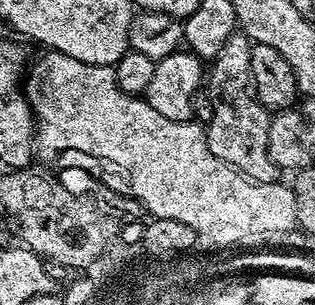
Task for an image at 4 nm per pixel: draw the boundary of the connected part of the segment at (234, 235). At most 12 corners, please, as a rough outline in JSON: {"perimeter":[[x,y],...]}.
{"perimeter":[[44,52],[33,149],[211,245],[297,225],[290,184],[242,177],[202,124]]}

